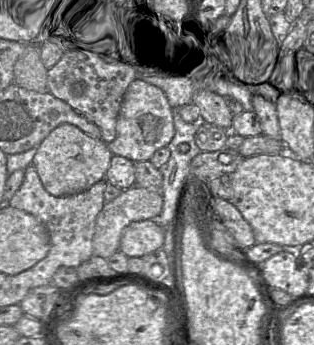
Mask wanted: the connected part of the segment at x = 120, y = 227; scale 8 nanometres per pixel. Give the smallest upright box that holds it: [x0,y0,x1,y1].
[93,185,163,259]

